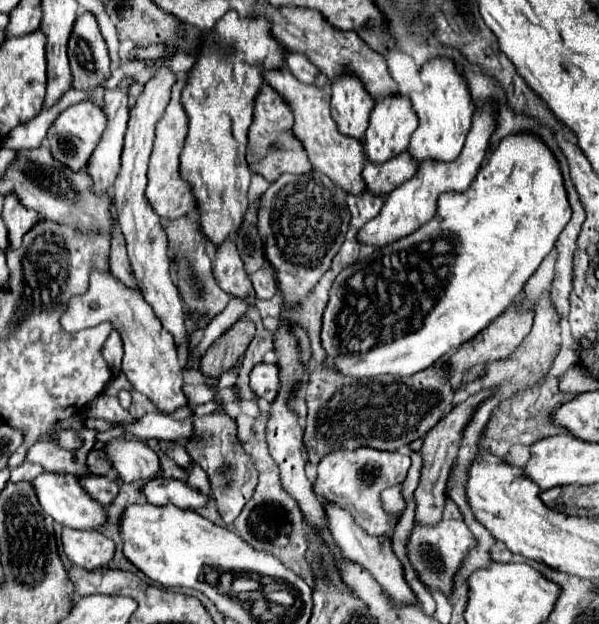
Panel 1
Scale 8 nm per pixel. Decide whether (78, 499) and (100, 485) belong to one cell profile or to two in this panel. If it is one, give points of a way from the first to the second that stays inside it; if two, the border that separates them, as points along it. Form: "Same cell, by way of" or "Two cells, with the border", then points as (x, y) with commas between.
Two cells, with the border (77, 478), (80, 486), (95, 501), (107, 507)

